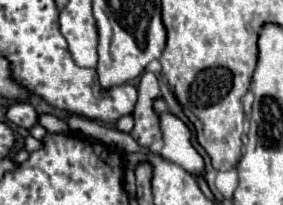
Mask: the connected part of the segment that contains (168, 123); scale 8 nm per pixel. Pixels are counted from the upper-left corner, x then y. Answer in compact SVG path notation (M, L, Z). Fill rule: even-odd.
M158 96L154 100L152 108L154 108L154 114L158 116L160 128L162 128L164 146L162 146L160 154L166 160L182 166L194 178L202 178L204 176L204 158L192 146L192 134L190 134L188 124L182 122L178 116L174 116L168 110L168 104L164 102L162 96Z

